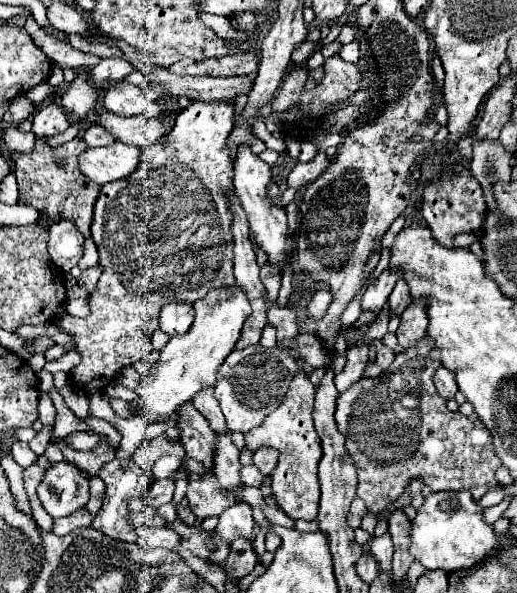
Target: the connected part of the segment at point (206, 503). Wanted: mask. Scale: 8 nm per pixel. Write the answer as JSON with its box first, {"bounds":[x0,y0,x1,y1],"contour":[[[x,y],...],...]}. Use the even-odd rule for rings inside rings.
{"bounds":[187,473,235,517],"contour":[[[192,473],[187,485],[187,499],[191,511],[199,517],[217,517],[221,515],[227,507],[231,507],[235,501],[235,495],[225,491],[213,473],[197,475]]]}

